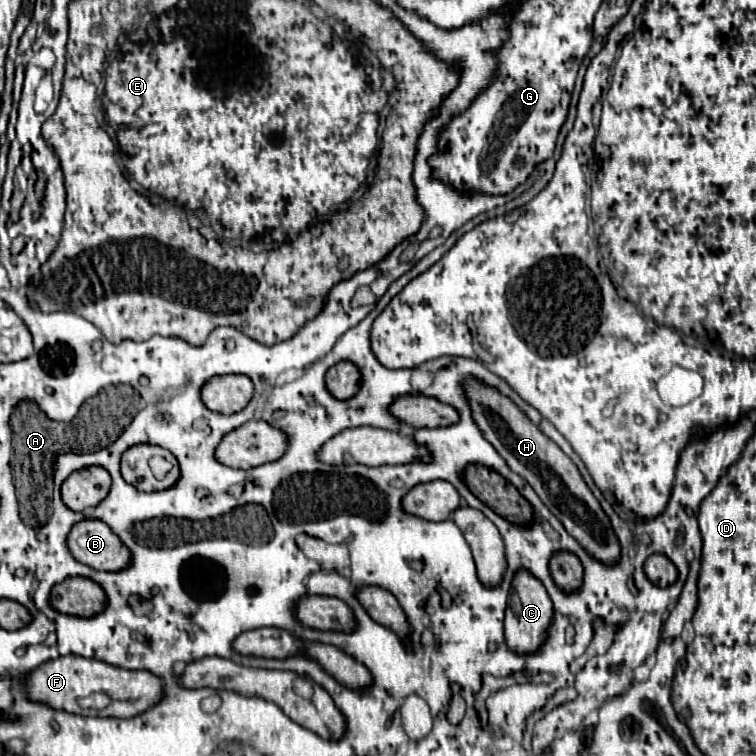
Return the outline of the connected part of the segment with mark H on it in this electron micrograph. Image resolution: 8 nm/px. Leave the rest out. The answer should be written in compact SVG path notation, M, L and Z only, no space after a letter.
M476 379L466 381L466 395L472 407L474 421L482 429L484 437L504 457L508 467L518 473L536 491L542 503L562 521L566 531L600 563L616 565L620 561L620 541L610 531L610 519L602 511L598 499L584 483L576 465L562 453L562 449L550 441L508 397L500 395Z

